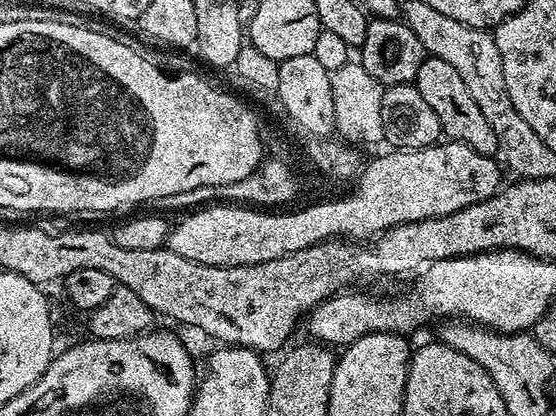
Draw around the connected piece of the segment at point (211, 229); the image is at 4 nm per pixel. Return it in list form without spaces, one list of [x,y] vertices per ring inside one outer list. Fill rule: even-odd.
[[[445,139],[436,145],[429,145],[426,149],[385,152],[389,153],[375,158],[373,162],[370,160],[361,169],[359,180],[353,186],[358,185],[346,197],[337,197],[334,201],[317,201],[306,209],[295,210],[294,213],[262,211],[257,207],[242,207],[237,203],[213,203],[208,207],[189,211],[178,225],[174,224],[169,230],[167,247],[175,251],[175,255],[183,255],[183,259],[191,259],[204,265],[228,269],[240,265],[262,265],[271,259],[286,257],[295,251],[328,242],[330,239],[365,243],[400,225],[451,215],[463,207],[471,207],[475,203],[486,201],[488,197],[493,197],[503,185],[502,166],[492,156],[476,153],[462,141]]]

